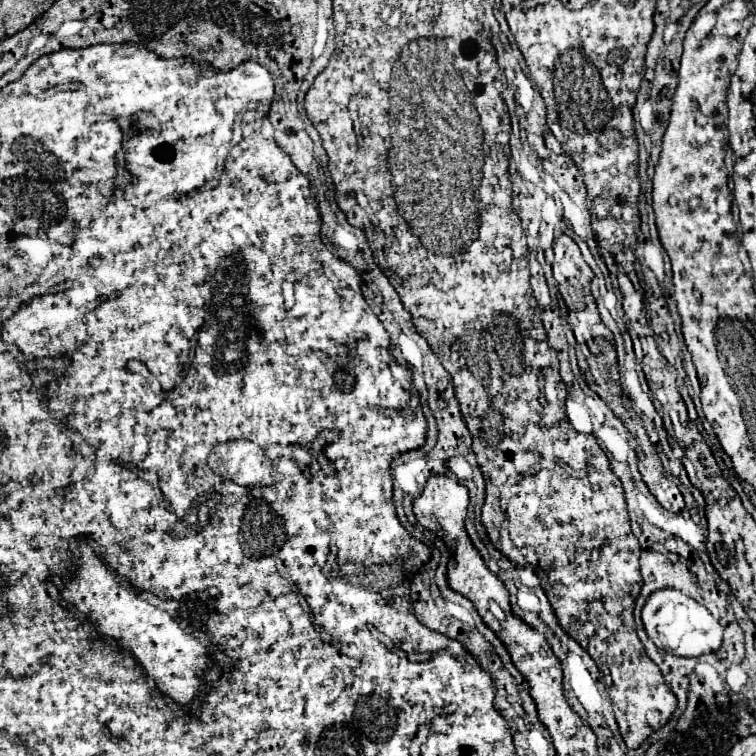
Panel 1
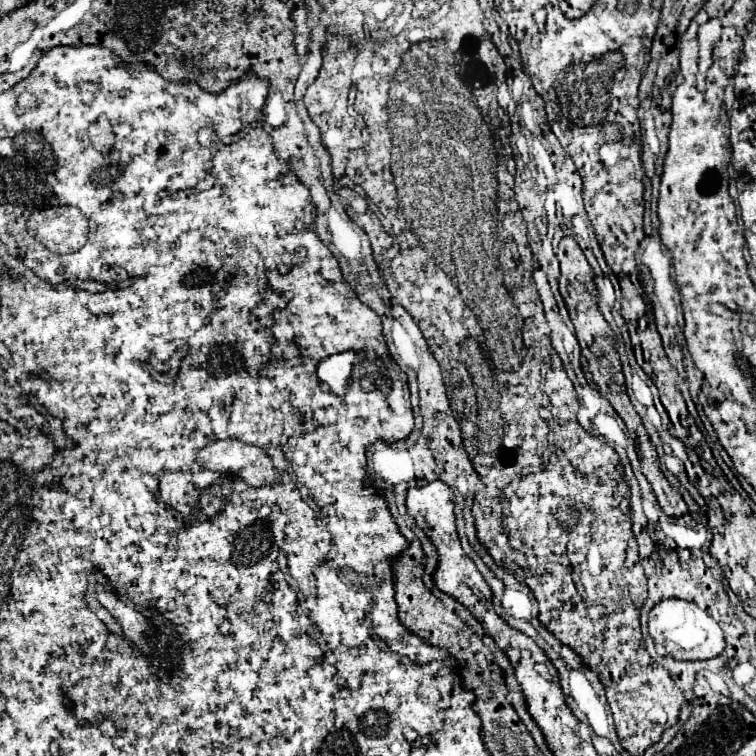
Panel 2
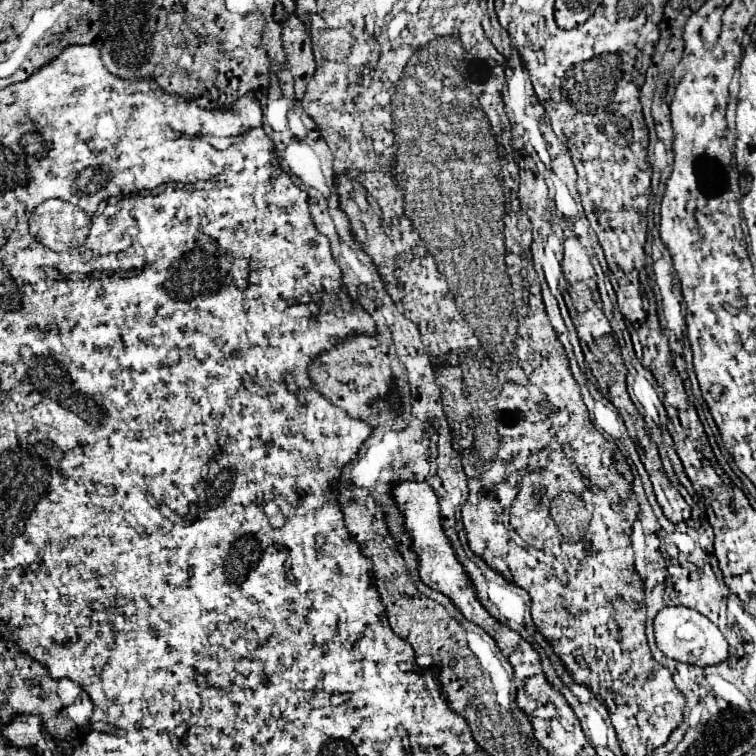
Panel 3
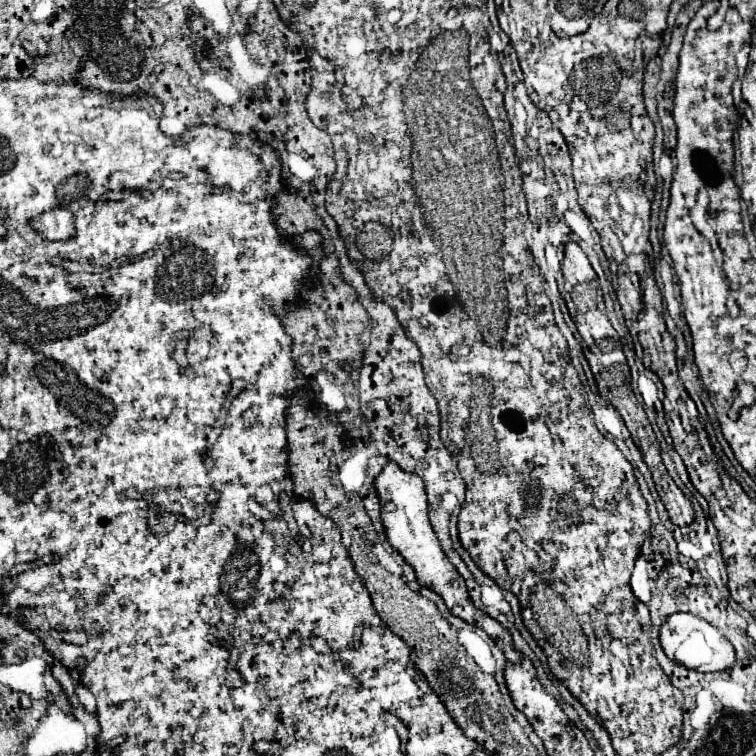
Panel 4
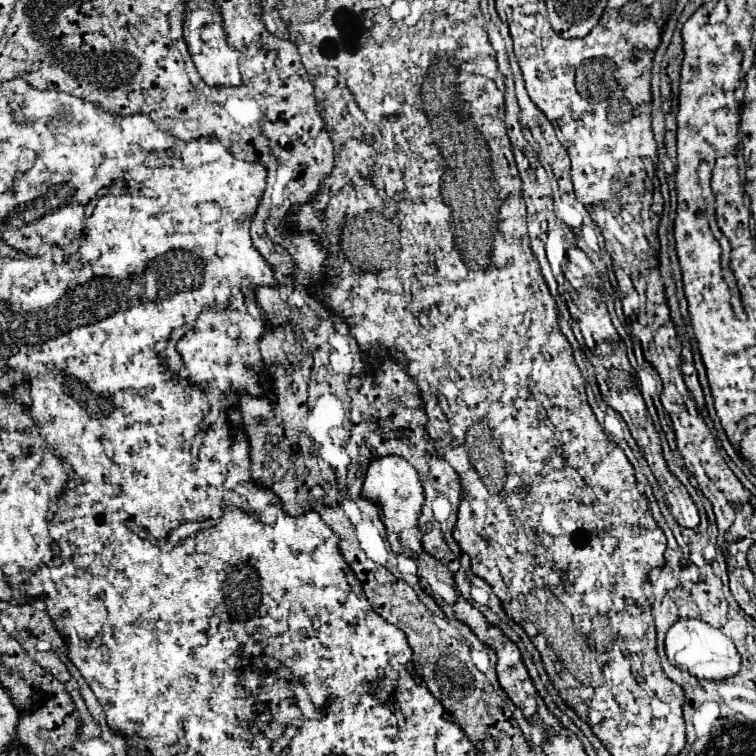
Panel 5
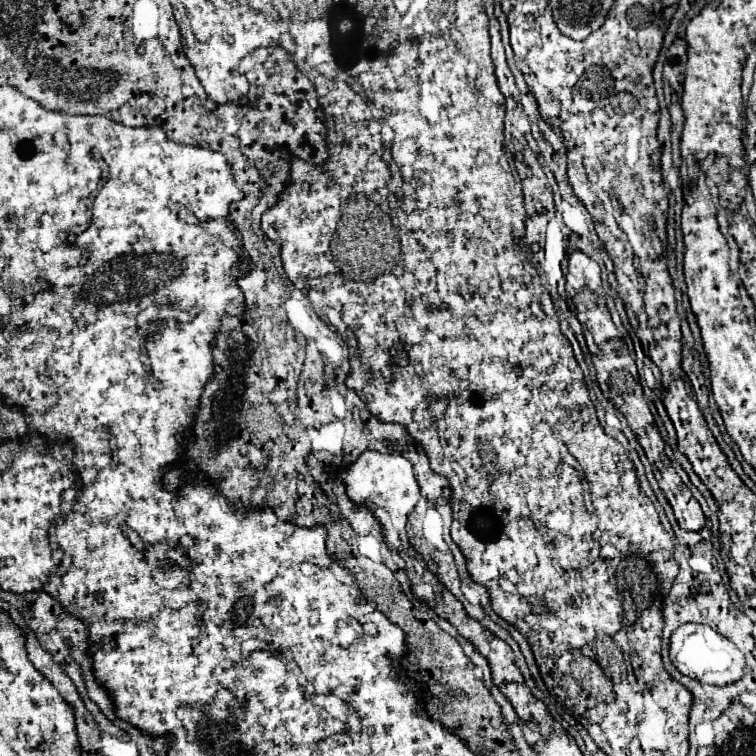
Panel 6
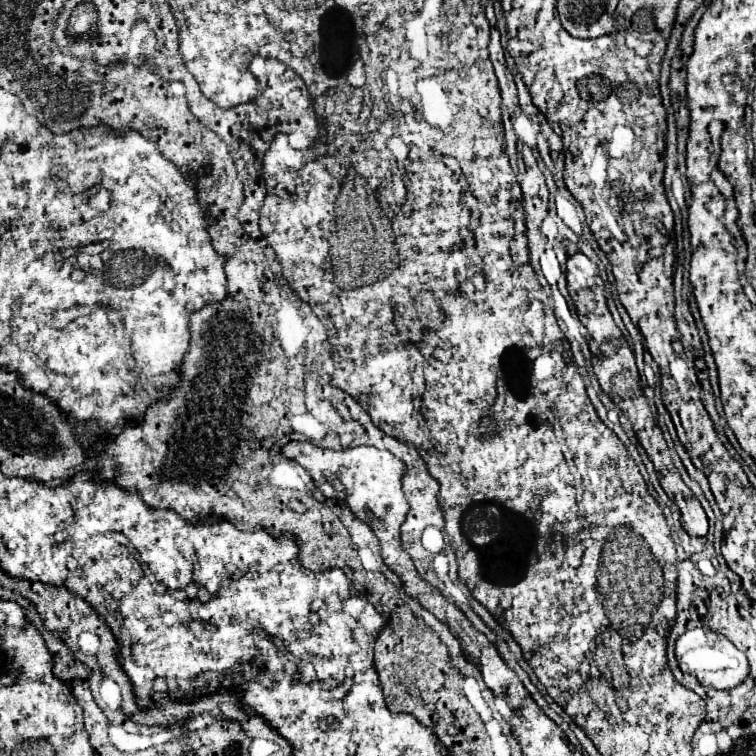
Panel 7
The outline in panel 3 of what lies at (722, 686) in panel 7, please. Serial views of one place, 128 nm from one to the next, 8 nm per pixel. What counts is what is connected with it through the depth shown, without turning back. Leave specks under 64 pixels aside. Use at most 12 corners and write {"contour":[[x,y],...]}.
{"contour":[[668,606],[654,620],[672,660],[716,666],[728,642],[706,616]]}

